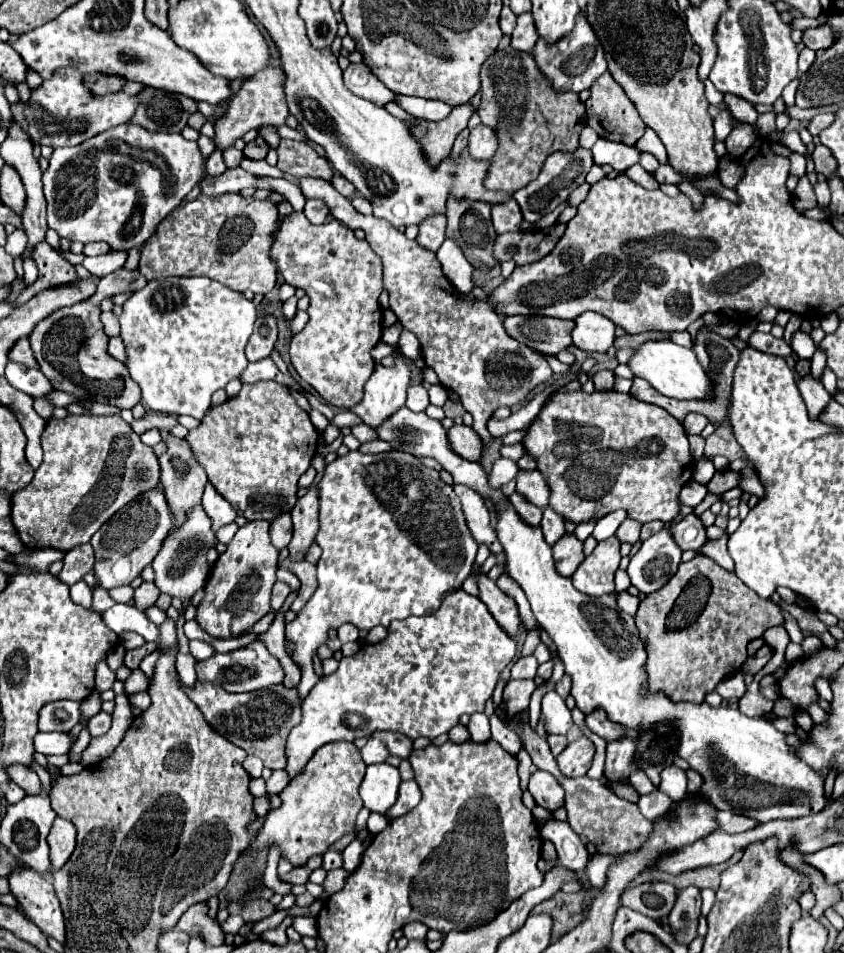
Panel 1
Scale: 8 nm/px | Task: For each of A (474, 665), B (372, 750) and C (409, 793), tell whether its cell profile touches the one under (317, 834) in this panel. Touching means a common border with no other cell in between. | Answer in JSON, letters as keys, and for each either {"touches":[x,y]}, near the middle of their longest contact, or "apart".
{"A":{"touches":[314,753]},"B":{"touches":[362,758]},"C":"apart"}

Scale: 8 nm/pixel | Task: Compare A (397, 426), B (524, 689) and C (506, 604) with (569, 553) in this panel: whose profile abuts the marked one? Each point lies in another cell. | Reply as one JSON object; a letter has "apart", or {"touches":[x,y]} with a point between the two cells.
{"A":{"touches":[555,566]},"B":"apart","C":"apart"}

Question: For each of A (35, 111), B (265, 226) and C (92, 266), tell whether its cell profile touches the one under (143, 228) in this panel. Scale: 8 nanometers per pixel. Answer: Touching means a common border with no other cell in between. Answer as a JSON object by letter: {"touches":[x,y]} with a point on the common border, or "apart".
{"A":{"touches":[92,137]},"B":{"touches":[160,222]},"C":{"touches":[118,250]}}

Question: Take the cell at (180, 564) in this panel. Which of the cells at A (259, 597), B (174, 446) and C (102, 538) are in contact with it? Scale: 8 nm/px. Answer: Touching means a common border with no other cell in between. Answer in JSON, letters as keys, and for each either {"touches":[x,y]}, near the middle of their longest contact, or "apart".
{"A":{"touches":[207,575]},"B":{"touches":[185,512]},"C":{"touches":[160,546]}}

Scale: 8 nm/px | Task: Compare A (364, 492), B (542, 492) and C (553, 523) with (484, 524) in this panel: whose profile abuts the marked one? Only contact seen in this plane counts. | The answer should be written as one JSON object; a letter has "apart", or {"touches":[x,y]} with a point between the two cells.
{"A":{"touches":[464,515]},"B":"apart","C":"apart"}

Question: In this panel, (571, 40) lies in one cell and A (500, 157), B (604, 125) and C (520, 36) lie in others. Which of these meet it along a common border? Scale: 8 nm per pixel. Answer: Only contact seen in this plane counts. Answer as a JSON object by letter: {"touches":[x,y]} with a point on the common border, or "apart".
{"A":{"touches":[548,79]},"B":{"touches":[597,78]},"C":{"touches":[534,46]}}

